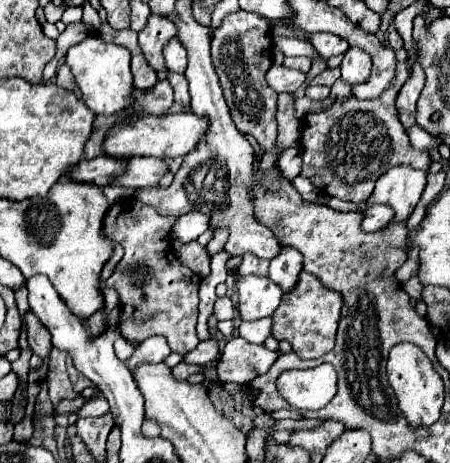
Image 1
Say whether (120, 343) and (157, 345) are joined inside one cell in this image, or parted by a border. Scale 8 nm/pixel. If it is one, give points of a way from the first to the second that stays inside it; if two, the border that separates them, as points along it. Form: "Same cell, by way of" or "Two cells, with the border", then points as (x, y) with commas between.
Two cells, with the border (124, 362), (126, 361), (126, 359), (129, 359), (134, 354), (135, 345)

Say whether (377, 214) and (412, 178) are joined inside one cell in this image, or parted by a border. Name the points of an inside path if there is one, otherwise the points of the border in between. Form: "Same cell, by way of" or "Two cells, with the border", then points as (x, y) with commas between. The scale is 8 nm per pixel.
Two cells, with the border (363, 213), (369, 206), (375, 204), (388, 205), (388, 207), (392, 208), (393, 211), (393, 219), (389, 222), (389, 224)

